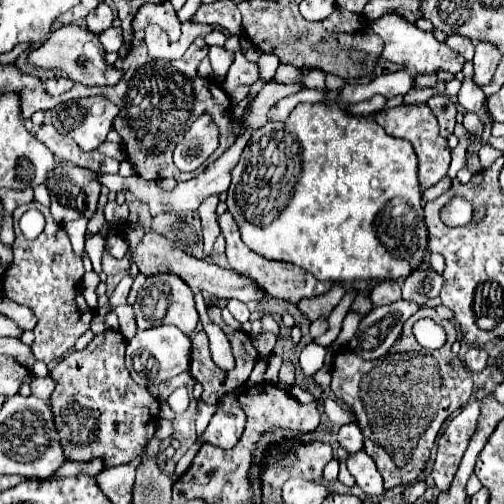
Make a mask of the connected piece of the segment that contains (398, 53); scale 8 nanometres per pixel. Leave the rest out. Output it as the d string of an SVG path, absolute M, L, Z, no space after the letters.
M386 14L382 18L376 20L376 24L372 26L374 32L384 40L384 50L382 50L382 58L386 58L392 64L398 64L402 68L414 70L418 74L436 74L440 70L444 72L460 72L464 58L456 52L452 52L446 44L438 42L434 38L432 32L424 32L418 30L414 24L410 24L406 18L398 16L398 14Z

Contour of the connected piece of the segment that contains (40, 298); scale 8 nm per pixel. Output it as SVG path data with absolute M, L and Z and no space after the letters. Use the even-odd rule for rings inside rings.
M38 202L18 206L14 210L14 230L16 230L16 242L12 248L14 262L10 264L10 268L4 274L2 290L8 300L28 306L34 312L34 316L38 318L38 324L34 328L36 340L32 344L32 354L36 360L48 364L48 362L54 362L54 360L66 356L70 350L74 350L76 340L86 330L90 330L94 312L86 304L86 298L82 296L82 278L84 278L86 270L82 266L82 258L78 258L72 252L70 240L68 240L64 228L52 220L50 208L46 208ZM30 208L40 210L46 218L46 228L42 230L42 234L36 240L24 238L20 226L18 226L20 216Z

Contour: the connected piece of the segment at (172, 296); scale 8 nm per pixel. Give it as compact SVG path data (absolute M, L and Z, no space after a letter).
M154 274L146 278L144 288L138 292L138 302L134 304L134 314L140 330L154 328L164 324L174 324L178 326L184 334L190 334L196 330L198 324L198 312L194 308L194 294L190 286L176 274Z

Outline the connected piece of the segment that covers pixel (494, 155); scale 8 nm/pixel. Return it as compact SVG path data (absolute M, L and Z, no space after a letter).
M488 144L486 146L482 146L482 150L478 152L478 158L480 158L480 166L482 166L482 170L486 170L486 168L490 168L494 161L501 156L501 152L490 148Z

